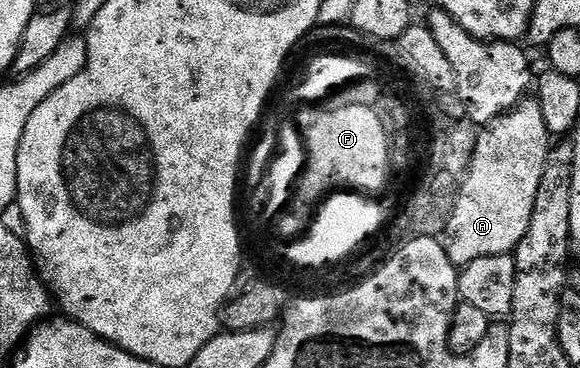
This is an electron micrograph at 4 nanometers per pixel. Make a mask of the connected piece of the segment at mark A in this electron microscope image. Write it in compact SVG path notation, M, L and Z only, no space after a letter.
M524 99L508 113L503 113L479 129L479 138L473 151L467 177L459 188L459 198L453 207L453 219L449 219L442 238L445 251L456 267L473 263L473 259L485 259L487 255L514 254L515 248L529 231L529 219L533 219L533 203L537 203L537 186L545 172L545 163L553 148L553 138L545 127L538 100Z

